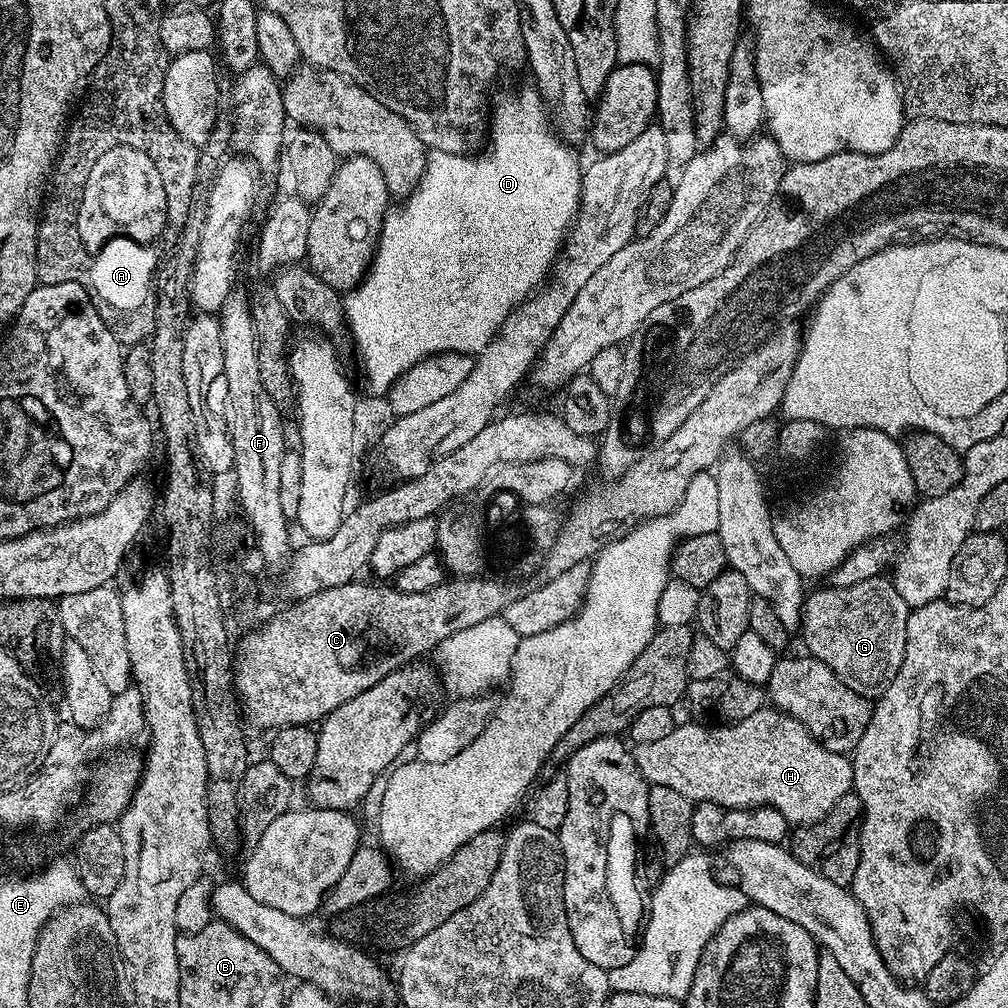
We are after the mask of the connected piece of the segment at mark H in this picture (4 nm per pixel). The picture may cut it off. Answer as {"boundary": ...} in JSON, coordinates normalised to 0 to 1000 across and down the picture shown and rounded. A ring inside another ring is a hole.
{"boundary":[[[765,700],[753,702],[748,708],[733,711],[729,716],[726,716],[730,718],[722,718],[719,722],[701,722],[698,718],[690,717],[672,718],[671,722],[665,728],[661,728],[661,732],[657,732],[653,736],[641,736],[640,738],[630,739],[629,749],[631,759],[644,779],[665,780],[665,784],[673,784],[673,788],[677,788],[682,794],[688,796],[708,796],[717,802],[767,802],[768,804],[772,804],[776,808],[776,812],[780,812],[783,818],[786,819],[801,819],[812,816],[815,812],[819,812],[819,808],[823,808],[825,801],[834,792],[845,786],[844,753],[840,749],[826,746],[825,743],[817,741],[787,710],[781,710],[773,702],[767,702]]]}

